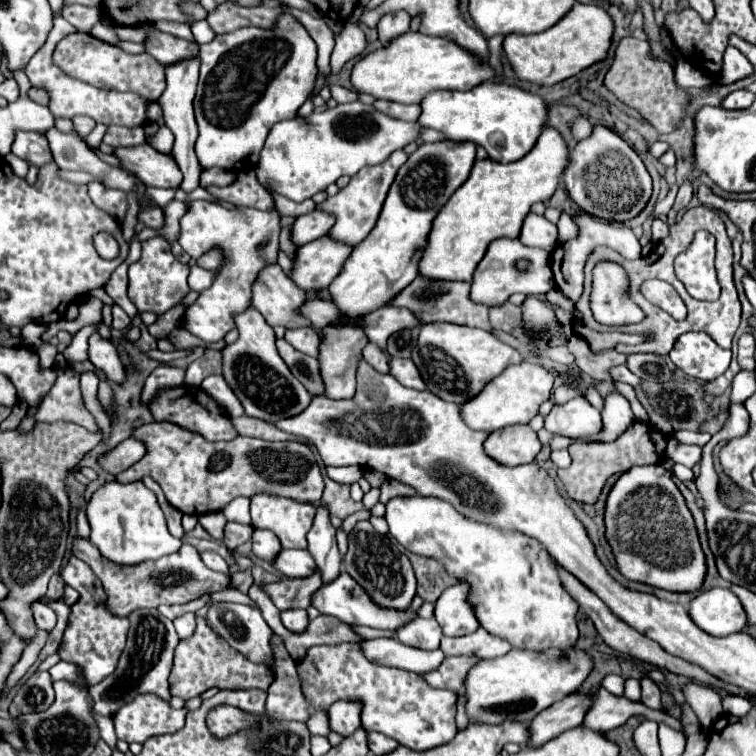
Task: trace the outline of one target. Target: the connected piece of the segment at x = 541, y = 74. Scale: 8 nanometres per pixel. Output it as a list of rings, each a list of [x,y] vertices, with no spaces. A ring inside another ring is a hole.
[[[576,3],[556,25],[534,35],[508,35],[504,37],[504,55],[520,81],[534,85],[554,85],[578,71],[602,61],[608,53],[612,37],[610,15],[596,5]]]

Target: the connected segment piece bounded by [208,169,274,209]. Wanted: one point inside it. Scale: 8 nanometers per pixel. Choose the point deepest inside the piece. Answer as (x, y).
(246, 191)

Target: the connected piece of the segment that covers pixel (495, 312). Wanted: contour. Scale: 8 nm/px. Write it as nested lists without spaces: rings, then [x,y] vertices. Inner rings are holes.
[[[502,303],[502,307],[490,307],[490,325],[502,331],[514,331],[522,321],[522,309],[512,303]]]

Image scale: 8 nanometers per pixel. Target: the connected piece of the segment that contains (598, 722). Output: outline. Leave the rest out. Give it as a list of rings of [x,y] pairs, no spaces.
[[[604,687],[596,689],[590,695],[590,699],[592,699],[592,707],[586,711],[582,725],[600,733],[606,733],[624,725],[632,715],[644,715],[644,718],[654,719],[658,723],[664,723],[664,719],[668,719],[666,713],[648,709],[642,702],[630,701],[626,697],[616,697]]]

